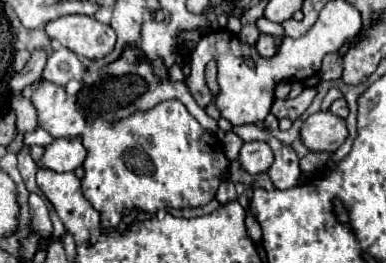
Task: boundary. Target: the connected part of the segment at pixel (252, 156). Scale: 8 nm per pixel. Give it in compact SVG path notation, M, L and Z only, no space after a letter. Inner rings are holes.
M245 142L239 150L239 164L249 174L267 172L273 162L273 152L267 142Z

